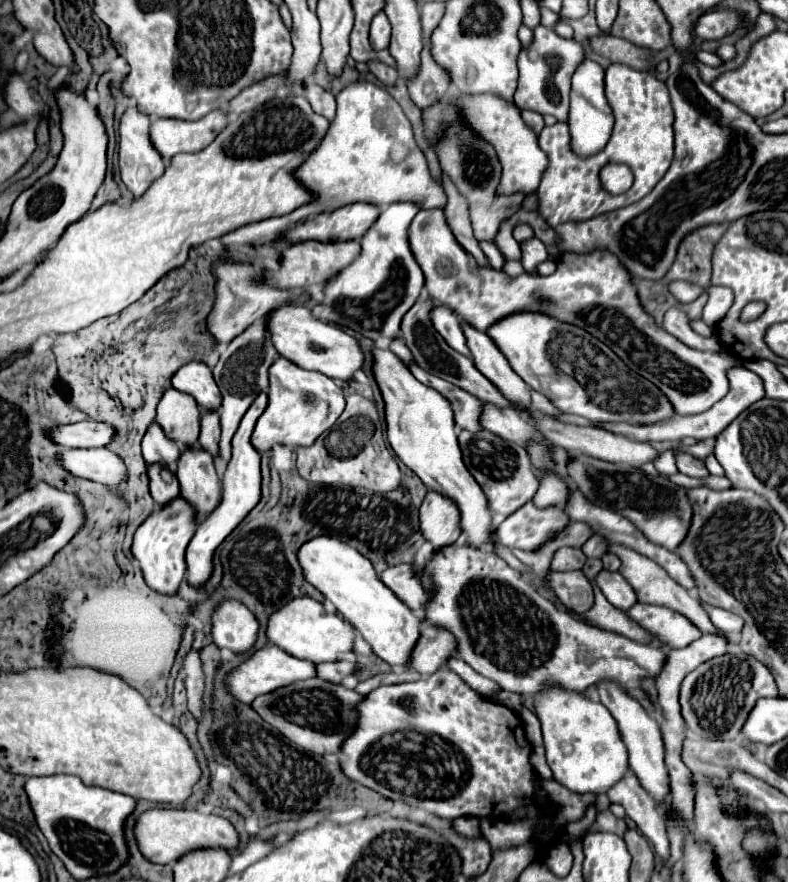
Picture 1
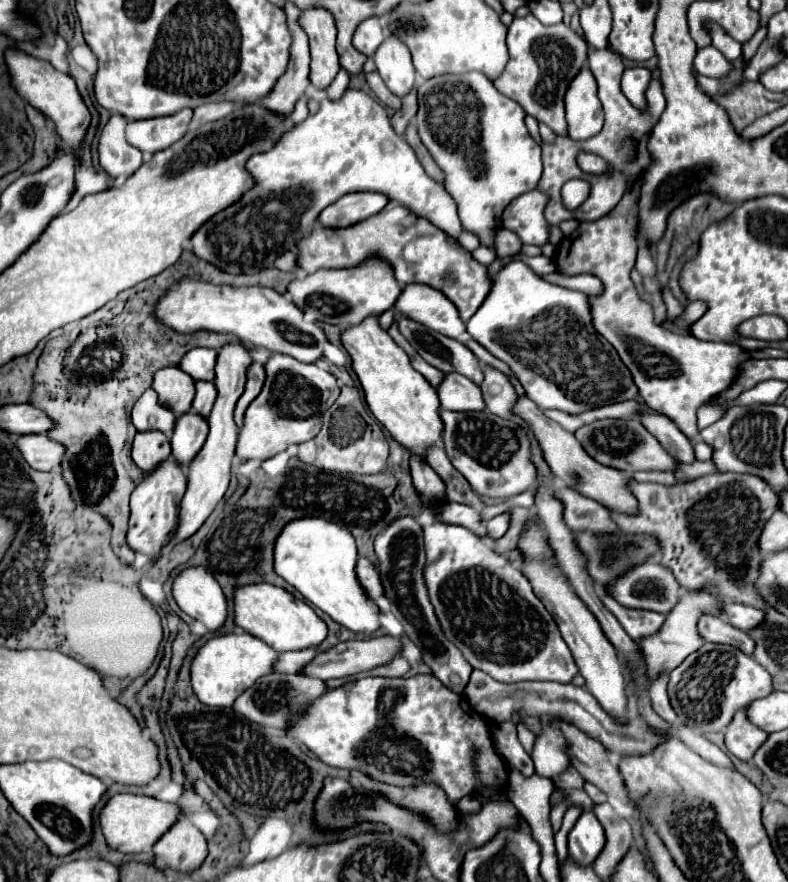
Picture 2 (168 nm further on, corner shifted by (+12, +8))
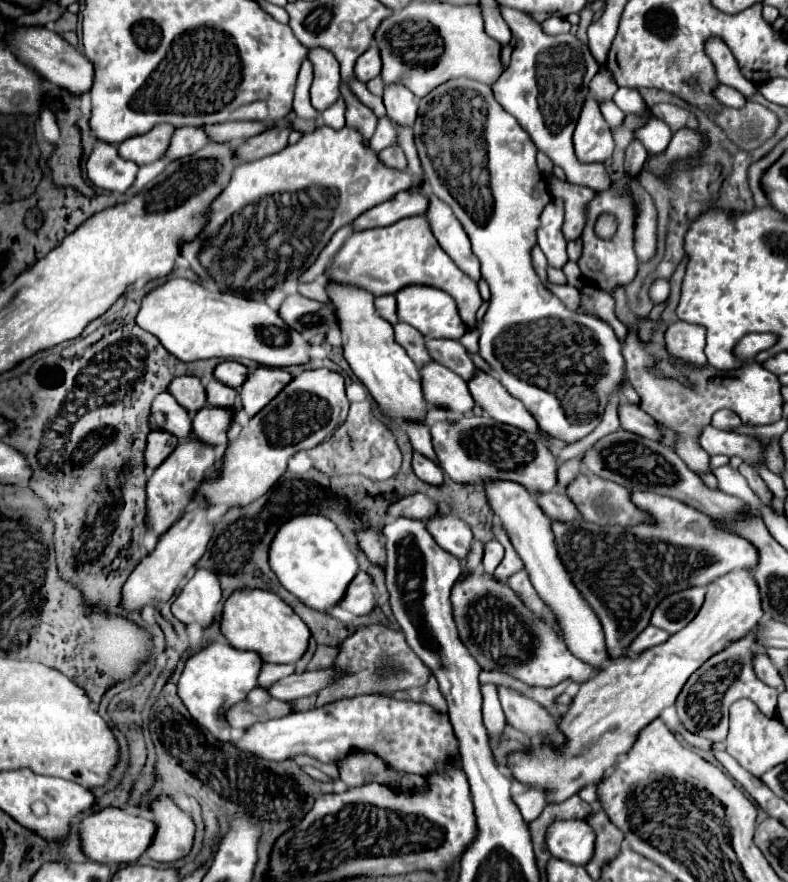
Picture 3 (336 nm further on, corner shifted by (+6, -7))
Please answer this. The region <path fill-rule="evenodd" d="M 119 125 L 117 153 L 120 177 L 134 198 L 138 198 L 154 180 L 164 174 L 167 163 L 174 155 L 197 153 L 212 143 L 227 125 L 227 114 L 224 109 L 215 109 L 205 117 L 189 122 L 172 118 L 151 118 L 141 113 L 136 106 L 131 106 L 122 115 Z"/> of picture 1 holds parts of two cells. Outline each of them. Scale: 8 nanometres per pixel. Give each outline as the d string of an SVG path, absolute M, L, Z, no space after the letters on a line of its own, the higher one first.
M131 106L122 115L119 125L117 153L120 177L124 185L132 192L134 198L138 198L142 196L154 180L164 174L167 163L150 141L151 117L141 113L136 106Z
M215 109L196 121L151 118L149 137L168 163L176 154L197 153L207 147L227 125L224 109Z

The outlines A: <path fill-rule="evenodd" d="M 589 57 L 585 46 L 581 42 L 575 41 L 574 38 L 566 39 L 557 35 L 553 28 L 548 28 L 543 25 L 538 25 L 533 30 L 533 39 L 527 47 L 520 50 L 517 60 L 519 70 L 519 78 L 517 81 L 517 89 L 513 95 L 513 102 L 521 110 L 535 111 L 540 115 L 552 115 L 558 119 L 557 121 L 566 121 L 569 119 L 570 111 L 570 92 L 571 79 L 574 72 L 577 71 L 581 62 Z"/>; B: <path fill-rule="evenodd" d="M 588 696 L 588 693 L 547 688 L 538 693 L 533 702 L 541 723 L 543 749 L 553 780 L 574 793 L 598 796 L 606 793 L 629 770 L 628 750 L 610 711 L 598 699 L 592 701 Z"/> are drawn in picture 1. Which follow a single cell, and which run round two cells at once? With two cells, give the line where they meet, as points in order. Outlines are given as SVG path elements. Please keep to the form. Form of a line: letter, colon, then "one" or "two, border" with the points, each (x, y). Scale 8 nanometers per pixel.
A: one
B: one

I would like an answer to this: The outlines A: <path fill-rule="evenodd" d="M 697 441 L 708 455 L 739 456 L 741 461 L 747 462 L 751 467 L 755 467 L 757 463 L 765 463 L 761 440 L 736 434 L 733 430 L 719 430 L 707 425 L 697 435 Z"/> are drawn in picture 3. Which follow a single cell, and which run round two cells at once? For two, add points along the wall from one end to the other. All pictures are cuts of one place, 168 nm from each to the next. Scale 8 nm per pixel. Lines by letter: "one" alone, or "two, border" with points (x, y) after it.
A: one

